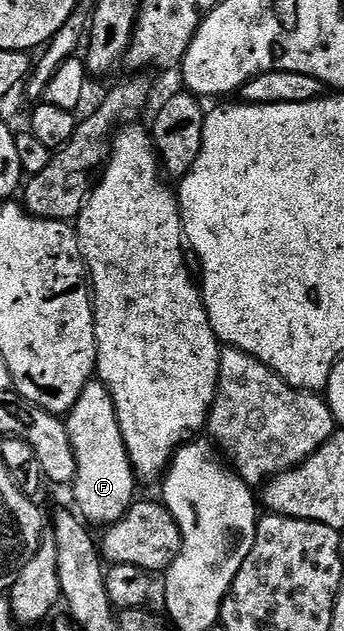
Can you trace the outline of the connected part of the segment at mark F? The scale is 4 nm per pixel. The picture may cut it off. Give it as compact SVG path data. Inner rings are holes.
M99 381L87 383L78 401L68 412L66 422L70 445L76 458L76 480L70 485L70 492L76 498L75 510L89 524L107 525L118 522L132 508L137 498L138 480L122 441L118 413L107 385Z

